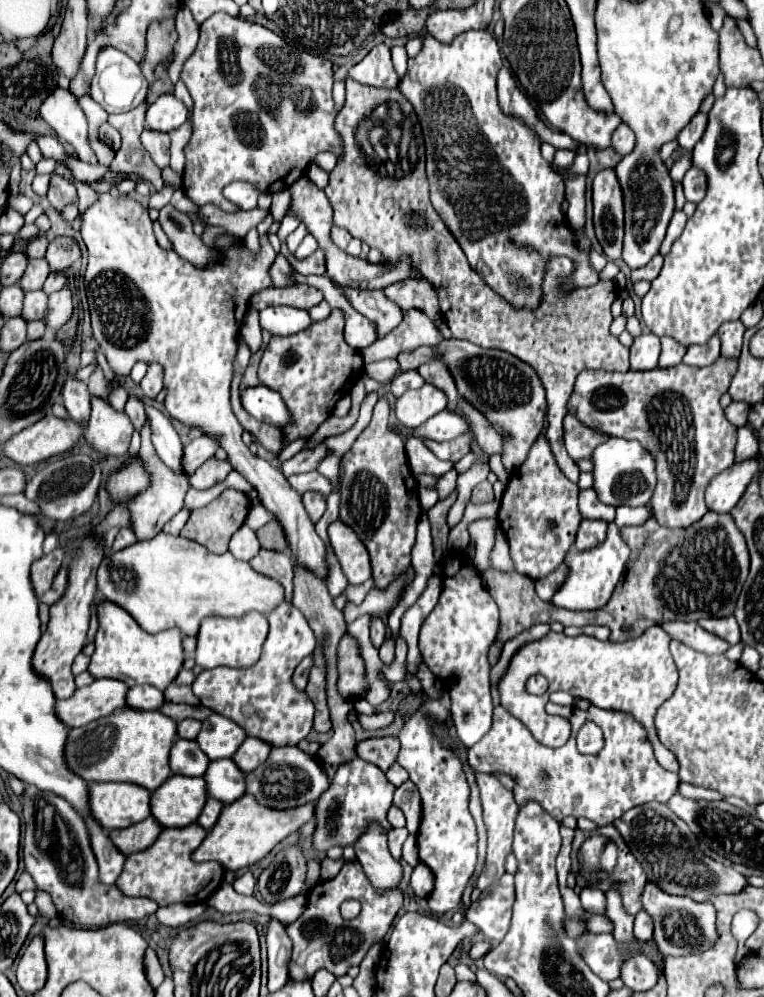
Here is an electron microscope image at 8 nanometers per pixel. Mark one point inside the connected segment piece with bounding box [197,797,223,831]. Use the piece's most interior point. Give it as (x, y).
(212, 810)

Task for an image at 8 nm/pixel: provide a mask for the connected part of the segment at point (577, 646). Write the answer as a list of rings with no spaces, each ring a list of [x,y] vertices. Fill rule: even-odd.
[[[651,625],[641,637],[623,643],[603,643],[589,635],[567,637],[565,633],[551,631],[543,639],[519,649],[519,653],[513,657],[507,675],[499,683],[501,707],[505,707],[513,717],[521,719],[537,741],[539,725],[551,725],[551,717],[545,713],[545,703],[553,691],[567,691],[569,695],[587,699],[589,703],[595,703],[603,709],[629,711],[635,715],[637,721],[645,725],[649,741],[655,747],[655,759],[659,761],[659,765],[663,765],[667,771],[677,771],[677,757],[661,745],[657,729],[653,725],[657,709],[673,695],[679,677],[669,653],[669,641],[669,635],[655,625]],[[535,673],[541,673],[549,681],[549,689],[541,697],[533,697],[525,691],[525,681]]]

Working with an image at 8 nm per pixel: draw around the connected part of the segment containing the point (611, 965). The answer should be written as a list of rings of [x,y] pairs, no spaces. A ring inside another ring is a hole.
[[[587,933],[579,941],[581,955],[595,975],[603,981],[619,977],[621,957],[617,953],[617,943],[609,933]]]

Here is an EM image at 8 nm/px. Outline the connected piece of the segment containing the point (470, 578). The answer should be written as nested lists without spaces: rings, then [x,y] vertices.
[[[449,553],[443,569],[443,591],[439,603],[425,619],[419,633],[419,649],[427,667],[449,683],[451,693],[451,717],[461,743],[471,749],[493,723],[493,701],[489,691],[489,663],[487,649],[493,643],[499,627],[499,609],[481,585],[477,569],[463,553]]]

